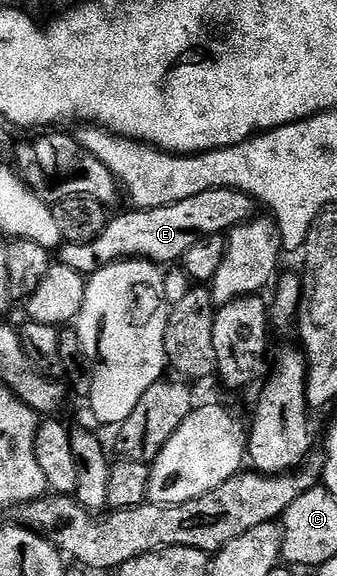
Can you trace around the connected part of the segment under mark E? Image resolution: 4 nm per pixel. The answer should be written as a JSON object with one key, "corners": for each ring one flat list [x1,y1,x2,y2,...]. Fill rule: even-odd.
{"corners":[[216,188,204,194,197,194,183,202,173,203,171,206,132,209,119,216,114,215,104,228,99,238,89,243,64,243,59,254,75,254,71,270,78,270,81,275,90,276,107,265,116,264,121,260,145,259,159,266,167,266,180,261,191,246,203,238,224,235,235,225,243,224,254,217,256,201,245,192,233,191,230,188],[75,264,93,264,75,266]]}

